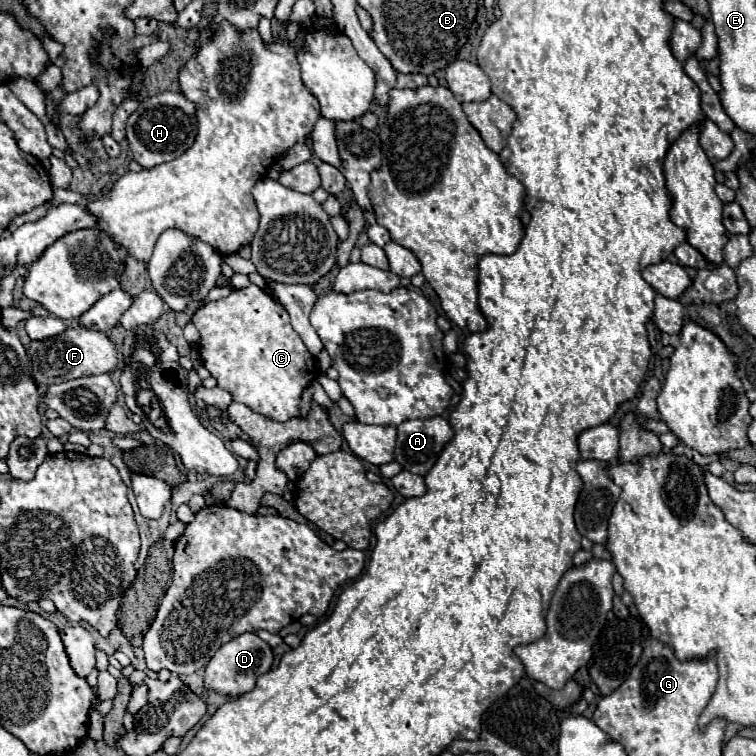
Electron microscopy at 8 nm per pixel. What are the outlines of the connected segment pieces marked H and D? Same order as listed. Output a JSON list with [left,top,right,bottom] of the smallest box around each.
[[127,93,197,169],[203,633,273,695]]

